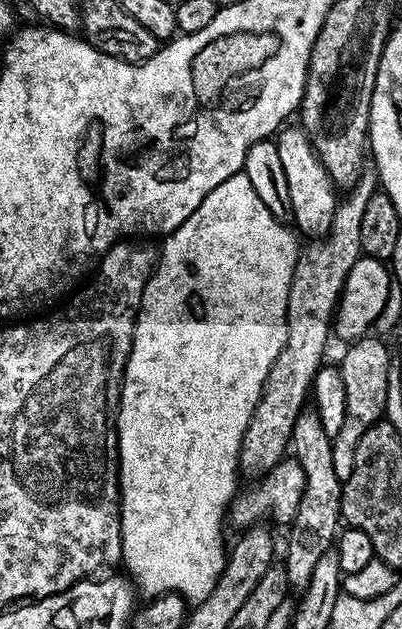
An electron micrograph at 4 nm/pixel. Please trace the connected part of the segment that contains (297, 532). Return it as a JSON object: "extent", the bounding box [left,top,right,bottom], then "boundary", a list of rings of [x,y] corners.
{"extent":[282,409,342,589],"boundary":[[[305,409],[294,421],[290,451],[301,462],[302,469],[305,471],[305,488],[302,489],[297,513],[293,515],[292,522],[287,528],[288,544],[284,547],[282,561],[288,574],[289,588],[303,589],[308,586],[310,573],[314,573],[314,565],[318,565],[322,553],[333,550],[336,536],[341,530],[342,480],[334,473],[332,441],[316,410]]]}

